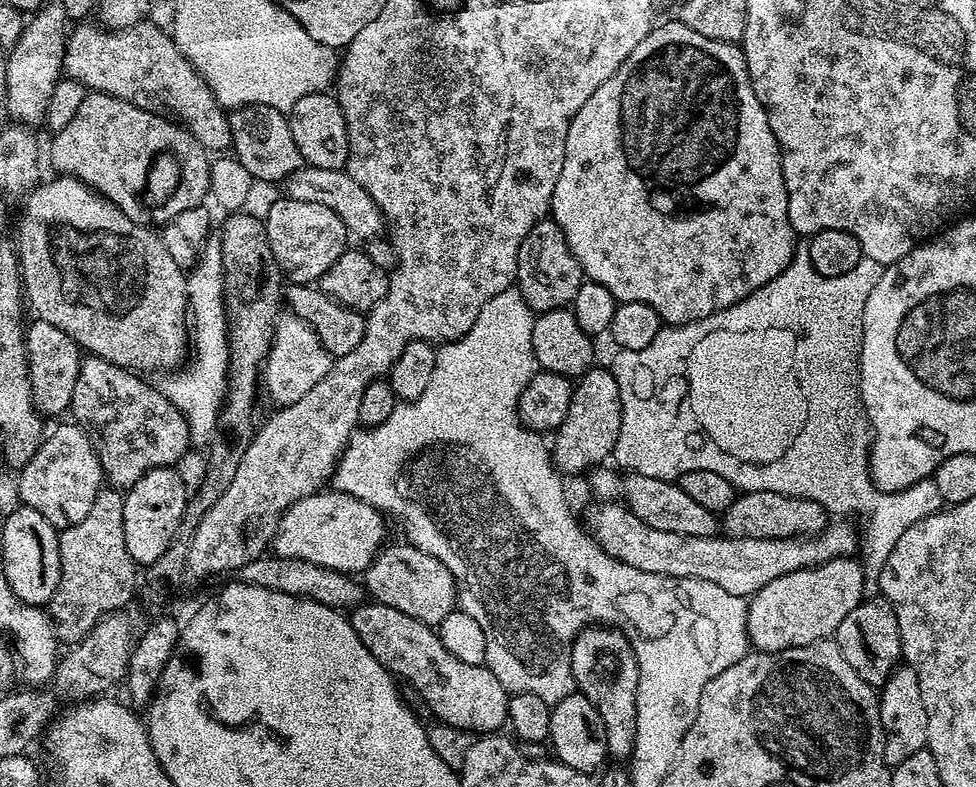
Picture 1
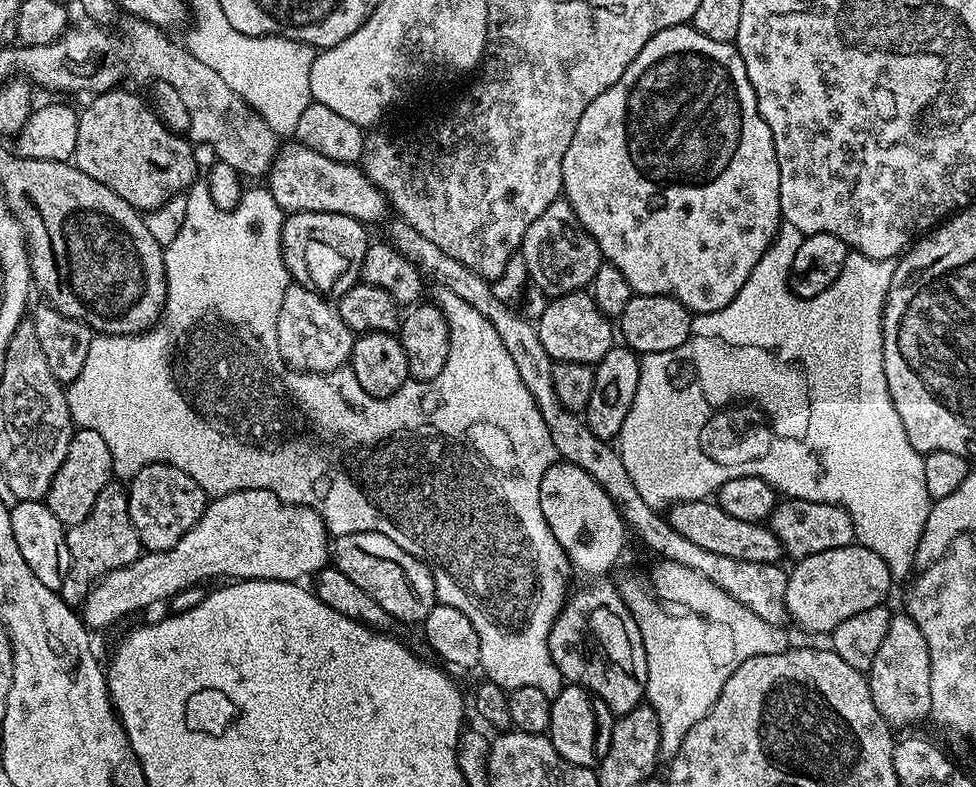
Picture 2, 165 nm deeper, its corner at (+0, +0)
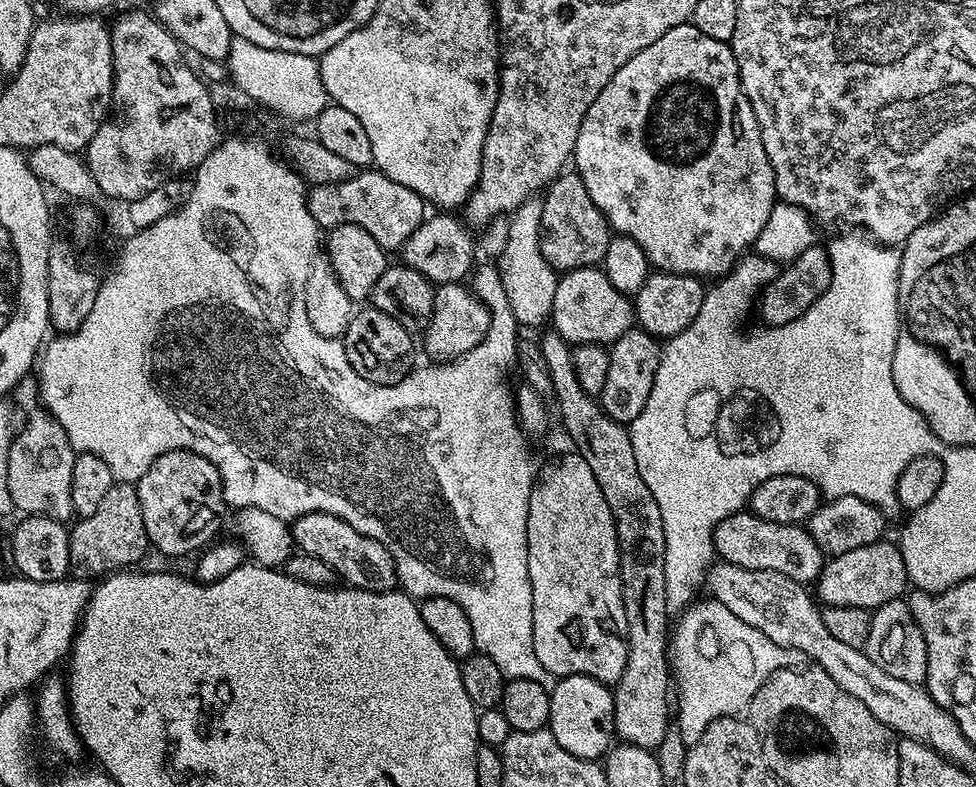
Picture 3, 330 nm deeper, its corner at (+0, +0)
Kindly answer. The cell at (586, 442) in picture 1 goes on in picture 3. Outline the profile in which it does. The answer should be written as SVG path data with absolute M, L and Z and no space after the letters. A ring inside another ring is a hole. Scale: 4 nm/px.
M633 326L608 348L610 371L606 374L606 386L602 386L598 403L606 415L614 418L614 422L628 426L634 418L638 418L638 414L642 414L642 406L646 406L646 398L650 398L654 374L658 374L661 347L661 341L655 336L639 326Z

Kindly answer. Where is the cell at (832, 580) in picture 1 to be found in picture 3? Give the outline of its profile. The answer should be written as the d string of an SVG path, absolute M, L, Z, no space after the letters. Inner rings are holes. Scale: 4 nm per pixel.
M884 538L870 546L858 546L858 550L846 550L846 554L831 557L814 584L814 592L821 605L858 606L869 610L901 599L909 588L906 562L902 562L900 549L895 543L887 544Z

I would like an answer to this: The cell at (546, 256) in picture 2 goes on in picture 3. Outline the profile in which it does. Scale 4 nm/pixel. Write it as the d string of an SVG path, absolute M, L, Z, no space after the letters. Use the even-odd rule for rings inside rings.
M565 170L548 185L542 196L542 216L540 228L540 246L546 262L557 273L563 274L575 268L591 268L599 265L606 254L606 246L612 240L613 233L608 227L608 219L594 206L590 194L586 194L586 182L575 170Z

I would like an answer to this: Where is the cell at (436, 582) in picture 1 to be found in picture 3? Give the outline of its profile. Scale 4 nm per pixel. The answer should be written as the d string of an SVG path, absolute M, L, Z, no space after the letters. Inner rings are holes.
M315 512L291 521L290 527L293 545L303 555L322 558L347 587L365 588L371 592L390 592L397 587L396 563L390 550L386 550L382 542L354 530L354 526L340 516Z

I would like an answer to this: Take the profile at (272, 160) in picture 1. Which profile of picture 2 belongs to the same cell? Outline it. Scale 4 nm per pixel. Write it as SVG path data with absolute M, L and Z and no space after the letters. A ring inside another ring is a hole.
M288 142L276 153L272 169L266 177L268 193L278 202L285 214L293 212L329 212L330 214L346 214L359 220L365 226L373 226L390 212L389 200L384 192L370 182L363 167L334 162L334 158L326 158L326 154L318 154L318 150L310 150L299 142Z

